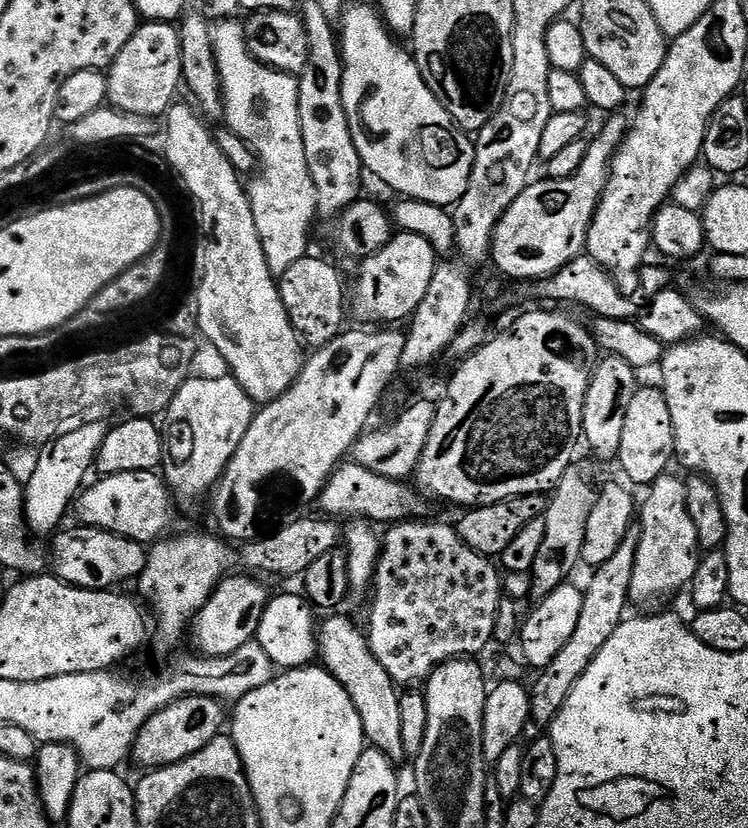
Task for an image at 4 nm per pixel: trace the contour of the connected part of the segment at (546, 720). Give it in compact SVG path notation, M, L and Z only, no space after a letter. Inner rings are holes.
M633 526L622 538L622 546L611 555L610 559L602 562L592 573L588 580L588 588L583 589L582 614L578 617L578 626L570 637L570 642L562 646L561 652L554 657L550 666L539 669L537 678L530 684L530 710L532 711L531 723L547 729L556 711L570 698L570 690L586 674L586 666L594 662L598 650L606 646L610 634L618 630L618 626L625 620L627 608L630 608L628 595L630 594L630 578L634 574L634 558L638 554L638 542L640 541L639 527Z

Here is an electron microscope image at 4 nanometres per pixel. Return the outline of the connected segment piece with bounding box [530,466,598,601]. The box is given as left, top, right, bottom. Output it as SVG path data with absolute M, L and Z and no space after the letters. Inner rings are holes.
M573 466L562 474L562 478L552 489L546 500L542 519L546 522L546 538L542 538L542 546L538 549L538 558L534 558L534 566L530 573L533 597L537 601L546 598L558 586L562 586L581 563L582 542L586 536L586 518L594 506L598 495L597 485L592 485L592 476L583 472L579 466Z

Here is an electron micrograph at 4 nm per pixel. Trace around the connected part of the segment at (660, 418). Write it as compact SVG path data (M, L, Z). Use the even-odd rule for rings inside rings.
M637 387L634 398L626 406L626 422L622 426L622 446L618 465L636 484L651 486L659 476L669 471L668 463L673 463L674 426L670 418L670 406L659 387Z

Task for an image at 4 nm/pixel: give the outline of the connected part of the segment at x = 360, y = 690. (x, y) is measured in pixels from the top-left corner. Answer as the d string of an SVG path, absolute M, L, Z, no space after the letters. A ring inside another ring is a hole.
M328 614L325 615L328 616L325 620L321 619L319 621L316 634L316 650L319 663L344 687L346 694L350 694L350 698L362 718L365 741L371 747L377 748L382 754L386 754L386 758L391 760L393 764L403 765L402 762L405 763L406 757L402 746L402 721L398 711L401 689L392 681L390 674L386 674L386 670L382 670L382 662L378 662L378 658L374 658L374 654L368 645L365 629L363 627L355 628L348 616L336 615L340 614Z

